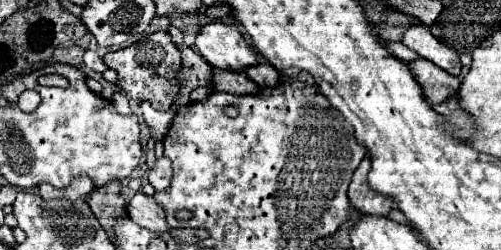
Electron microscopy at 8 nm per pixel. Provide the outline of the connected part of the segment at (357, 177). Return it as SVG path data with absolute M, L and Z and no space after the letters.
M364 157L358 169L354 171L354 177L348 187L348 197L350 205L360 213L360 215L376 215L376 217L388 217L392 209L392 197L380 195L374 189L368 187L366 175L370 171L370 159Z

